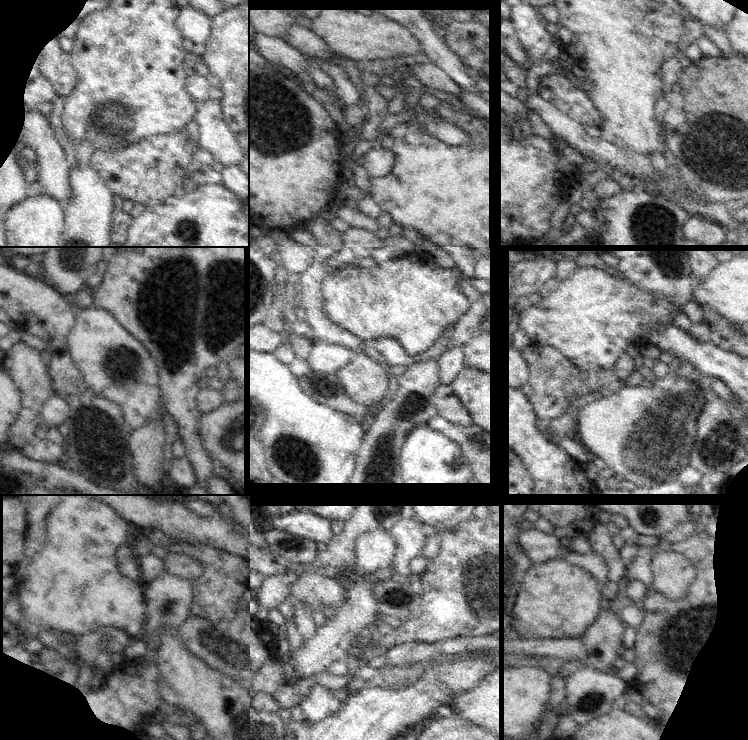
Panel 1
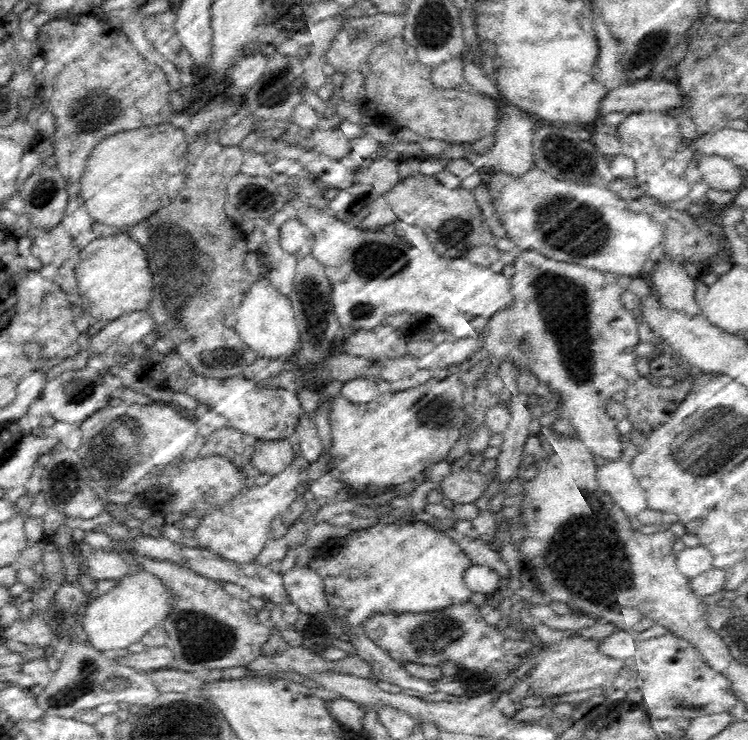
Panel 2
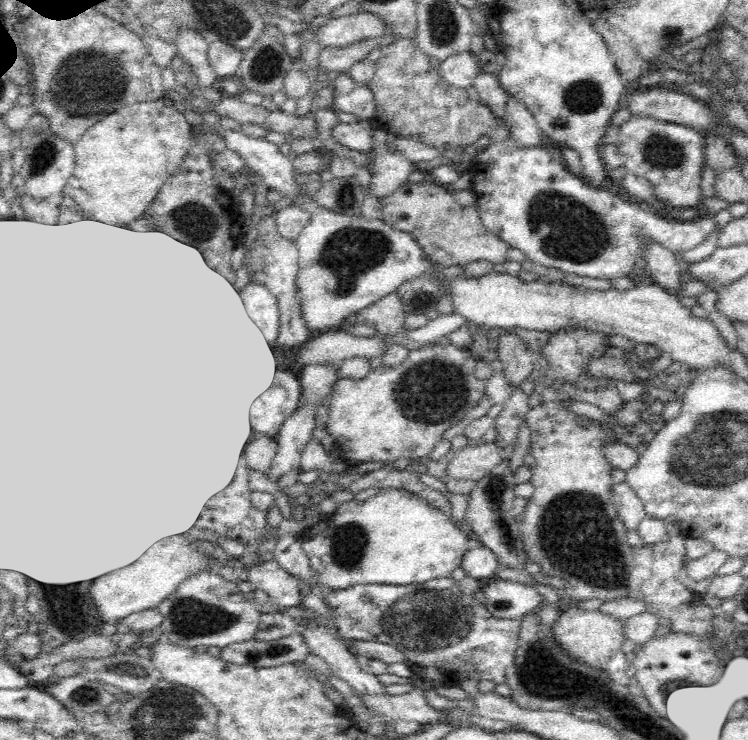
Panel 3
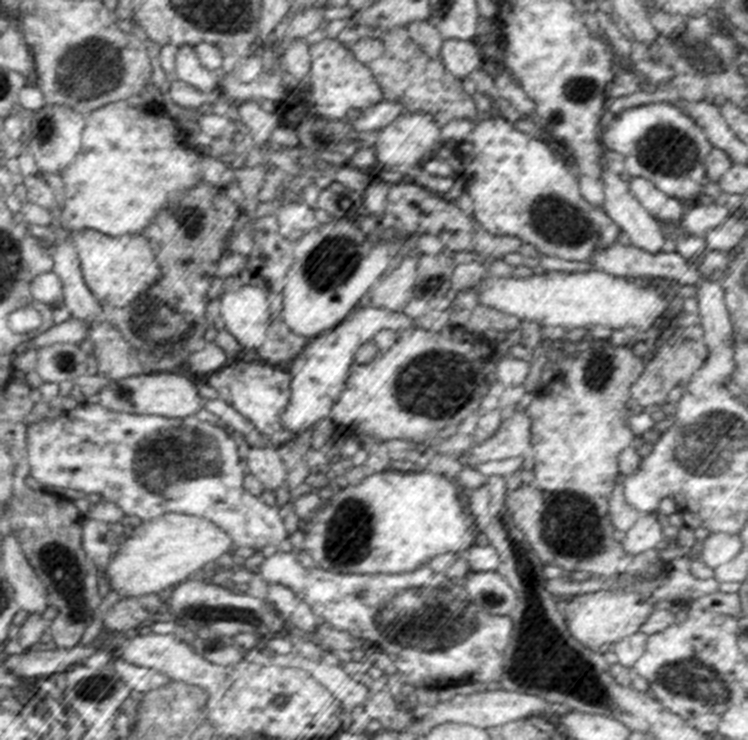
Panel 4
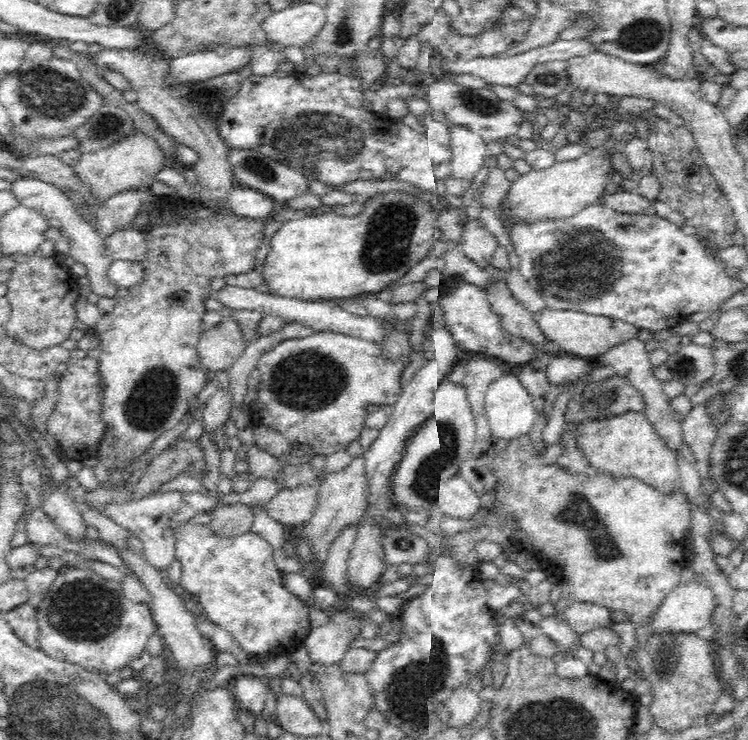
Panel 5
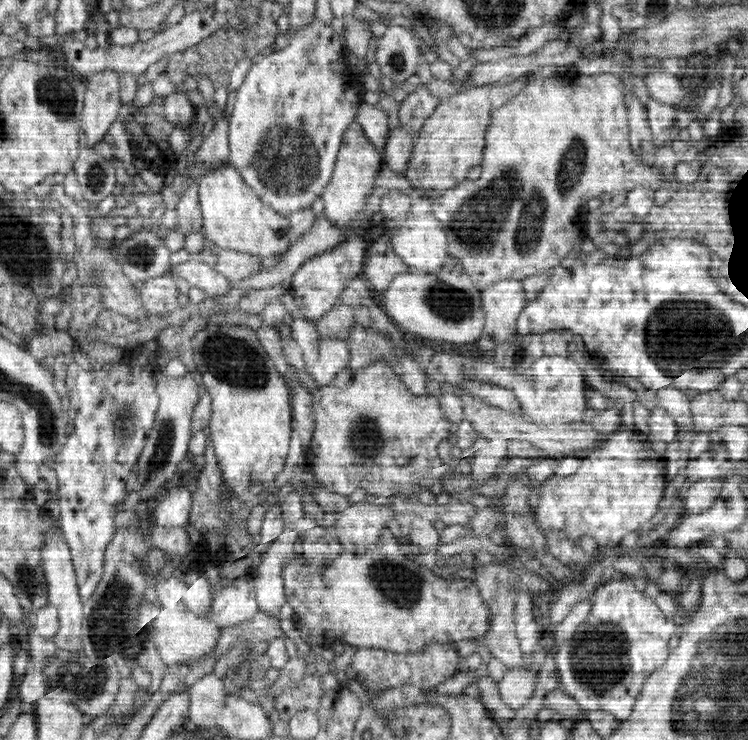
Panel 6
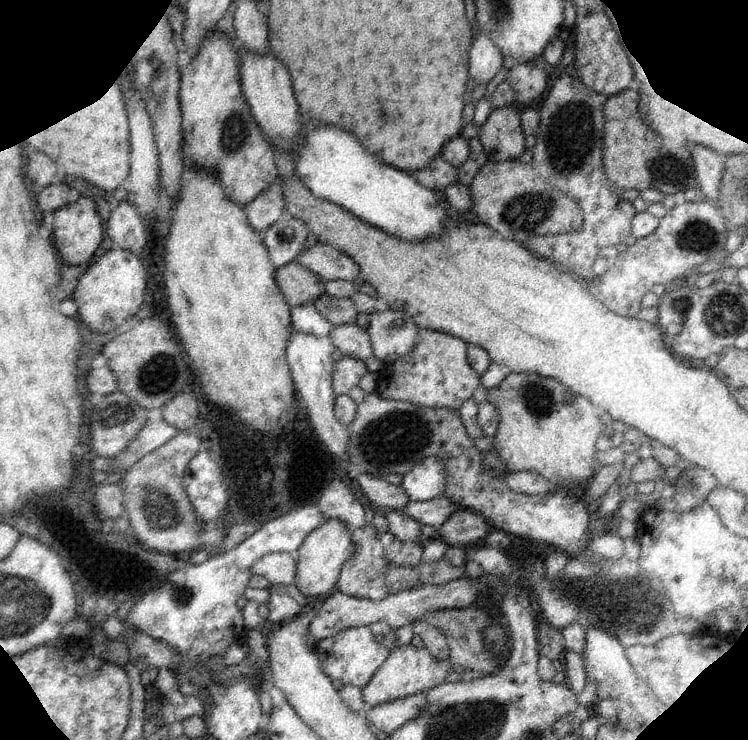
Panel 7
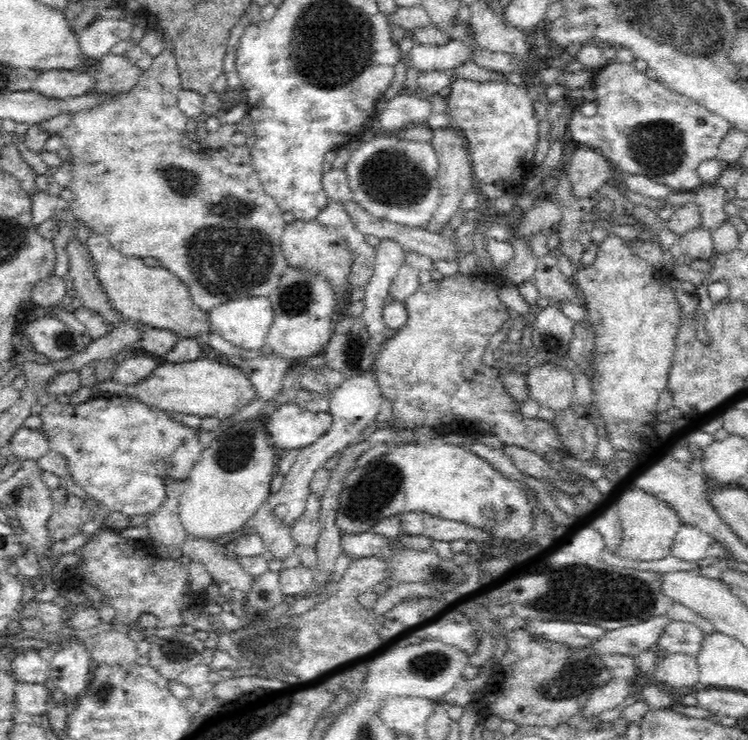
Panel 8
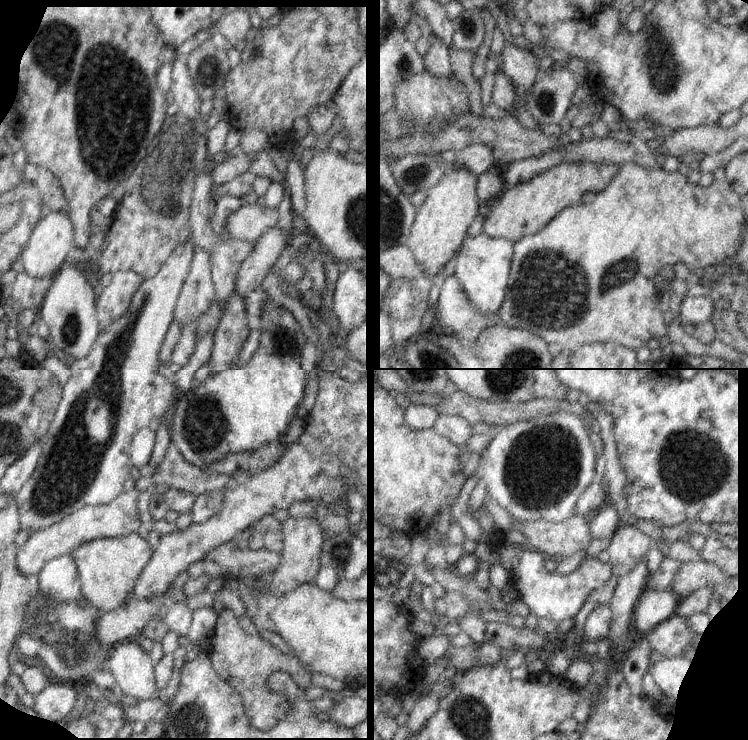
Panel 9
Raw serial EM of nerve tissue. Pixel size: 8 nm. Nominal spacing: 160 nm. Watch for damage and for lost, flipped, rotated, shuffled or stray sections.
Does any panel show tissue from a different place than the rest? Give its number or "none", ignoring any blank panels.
7

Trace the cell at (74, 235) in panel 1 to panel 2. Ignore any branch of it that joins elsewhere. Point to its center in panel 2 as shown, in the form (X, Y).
(676, 290)

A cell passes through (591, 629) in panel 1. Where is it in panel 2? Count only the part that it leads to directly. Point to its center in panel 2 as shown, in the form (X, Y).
(52, 247)

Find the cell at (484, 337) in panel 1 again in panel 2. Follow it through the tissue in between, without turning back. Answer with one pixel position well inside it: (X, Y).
(271, 458)

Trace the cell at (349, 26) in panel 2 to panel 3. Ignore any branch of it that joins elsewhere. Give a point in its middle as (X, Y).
(337, 59)

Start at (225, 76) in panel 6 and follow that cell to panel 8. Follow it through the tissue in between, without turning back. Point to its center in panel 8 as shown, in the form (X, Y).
(68, 514)

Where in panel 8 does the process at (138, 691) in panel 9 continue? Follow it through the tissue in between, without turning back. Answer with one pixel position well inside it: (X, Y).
(725, 462)

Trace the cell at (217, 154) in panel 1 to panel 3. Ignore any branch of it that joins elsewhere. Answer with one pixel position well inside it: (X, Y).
(630, 509)

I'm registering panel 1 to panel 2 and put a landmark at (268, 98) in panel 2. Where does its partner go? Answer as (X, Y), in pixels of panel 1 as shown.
(332, 685)

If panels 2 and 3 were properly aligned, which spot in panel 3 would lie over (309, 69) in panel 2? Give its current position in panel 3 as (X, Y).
(302, 56)

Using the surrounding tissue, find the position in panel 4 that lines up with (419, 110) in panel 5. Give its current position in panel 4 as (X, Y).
(322, 643)

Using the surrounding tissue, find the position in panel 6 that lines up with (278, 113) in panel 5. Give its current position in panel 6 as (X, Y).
(90, 460)

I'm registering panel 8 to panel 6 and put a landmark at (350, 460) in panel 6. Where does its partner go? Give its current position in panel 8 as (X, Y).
(466, 393)

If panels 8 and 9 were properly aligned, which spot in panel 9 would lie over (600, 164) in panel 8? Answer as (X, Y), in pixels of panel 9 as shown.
(464, 660)

